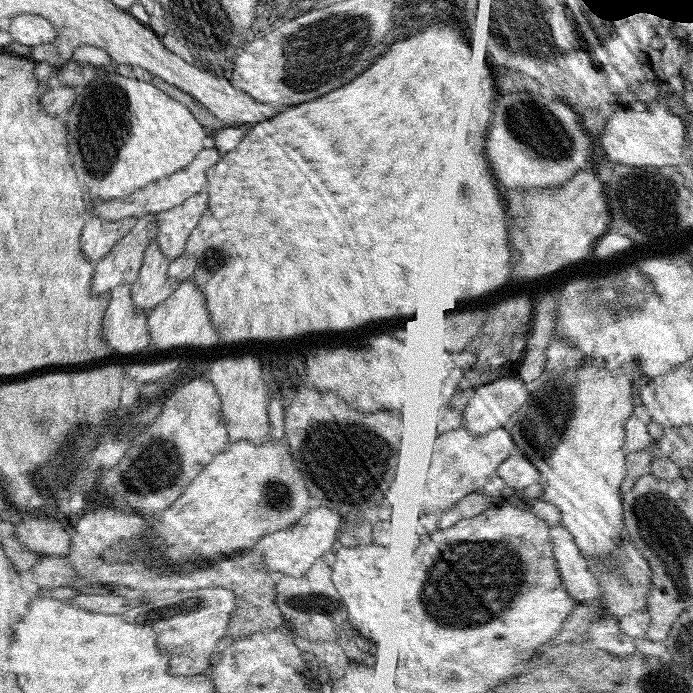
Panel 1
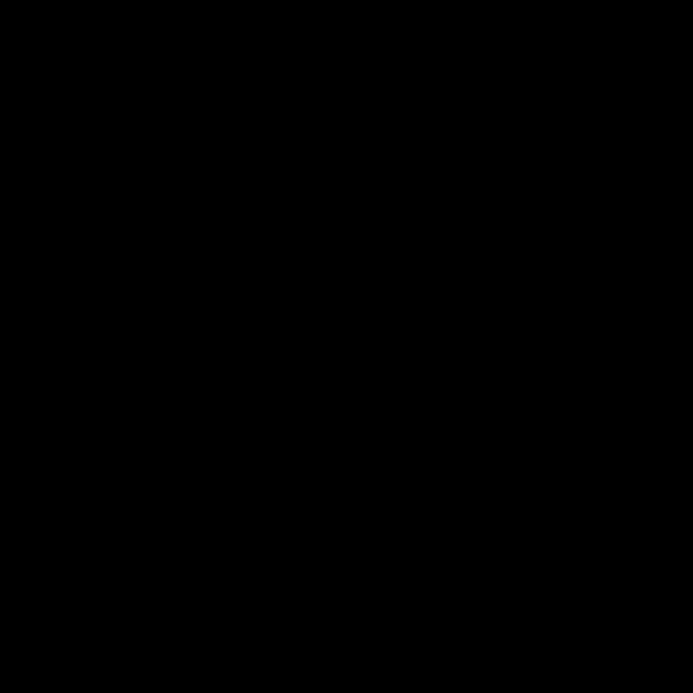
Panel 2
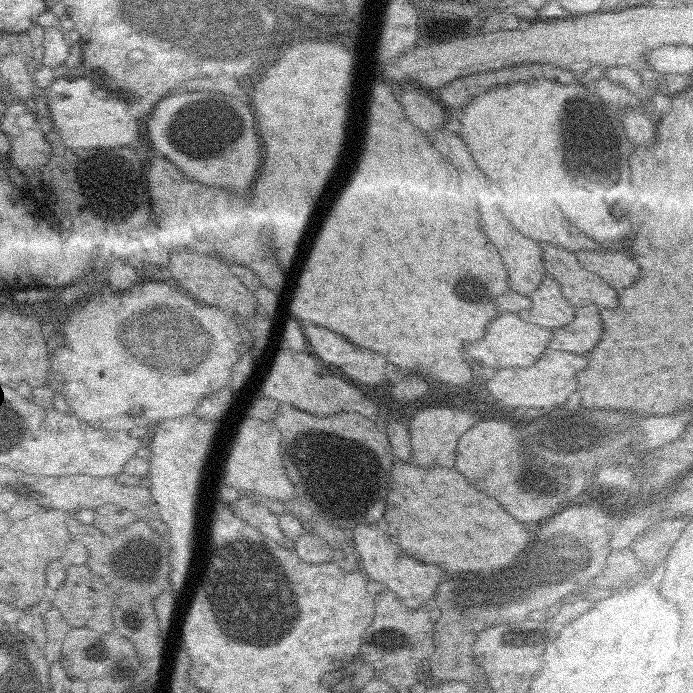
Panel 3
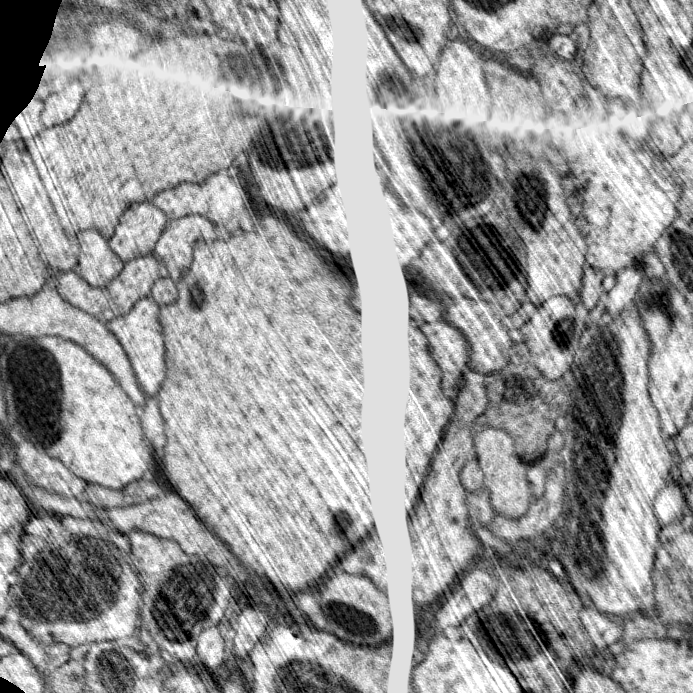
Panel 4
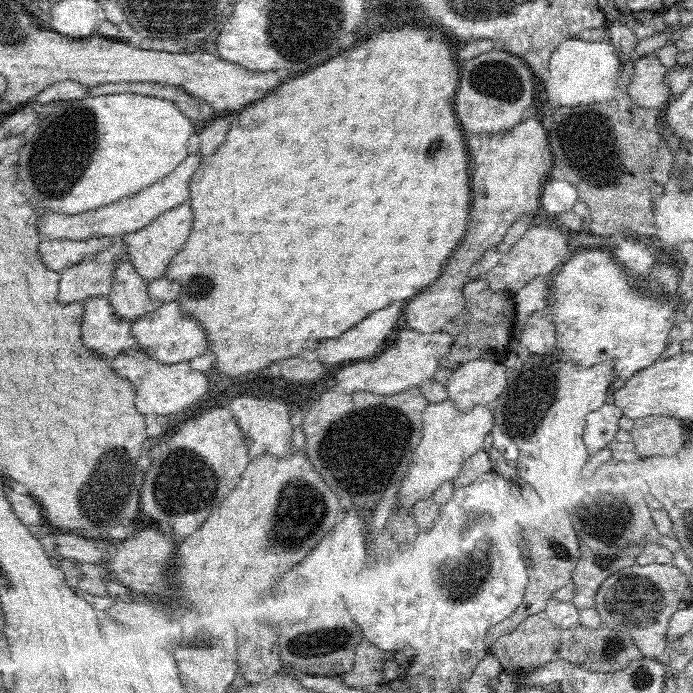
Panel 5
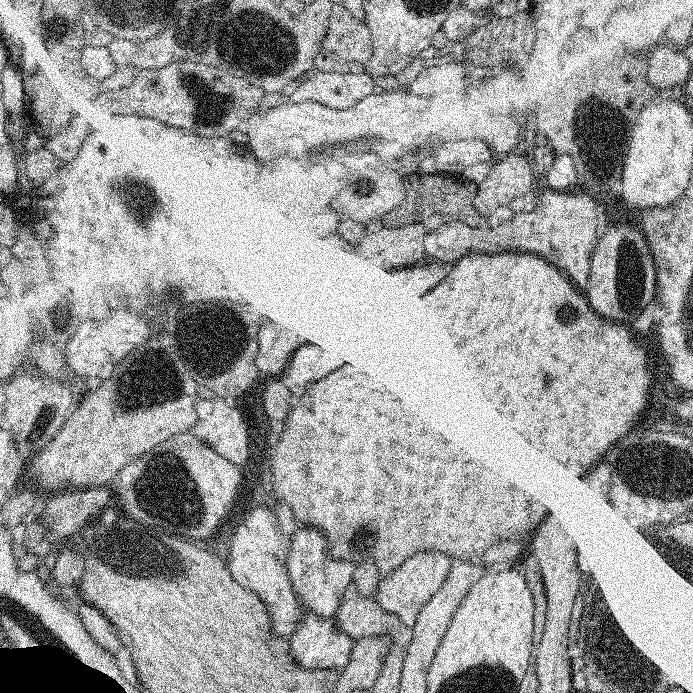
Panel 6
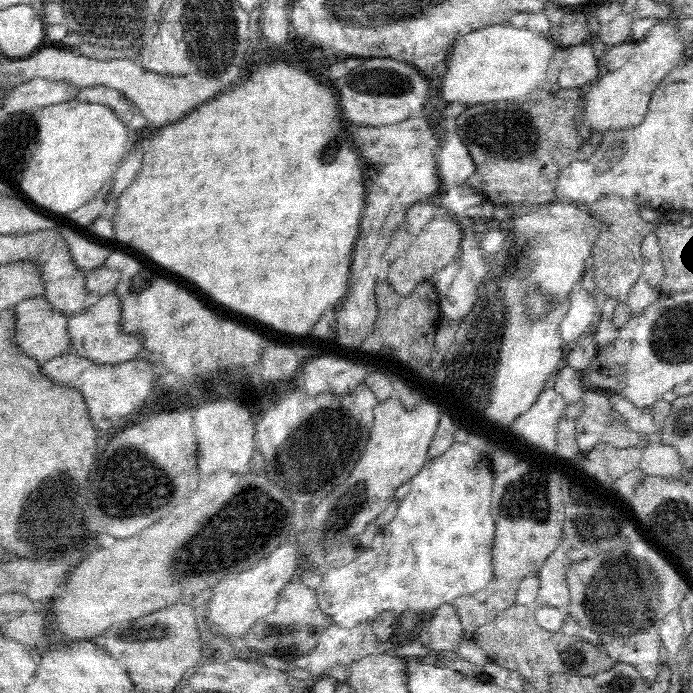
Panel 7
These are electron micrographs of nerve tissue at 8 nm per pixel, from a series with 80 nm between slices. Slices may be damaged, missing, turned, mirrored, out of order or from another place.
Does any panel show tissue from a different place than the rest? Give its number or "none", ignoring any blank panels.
none

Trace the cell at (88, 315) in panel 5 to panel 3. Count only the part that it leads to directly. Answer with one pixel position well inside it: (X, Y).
(577, 339)

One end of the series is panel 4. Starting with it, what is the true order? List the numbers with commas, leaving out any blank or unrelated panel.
4, 7, 6, 5, 1, 3

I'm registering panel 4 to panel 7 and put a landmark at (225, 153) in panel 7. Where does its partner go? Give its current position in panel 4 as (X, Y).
(244, 493)

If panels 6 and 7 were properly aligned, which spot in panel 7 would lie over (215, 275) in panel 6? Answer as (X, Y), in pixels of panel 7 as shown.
(396, 446)

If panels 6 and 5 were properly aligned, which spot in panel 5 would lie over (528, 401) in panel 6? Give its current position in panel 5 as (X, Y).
(327, 170)

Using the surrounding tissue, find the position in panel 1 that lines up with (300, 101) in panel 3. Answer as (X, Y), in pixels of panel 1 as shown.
(451, 82)

